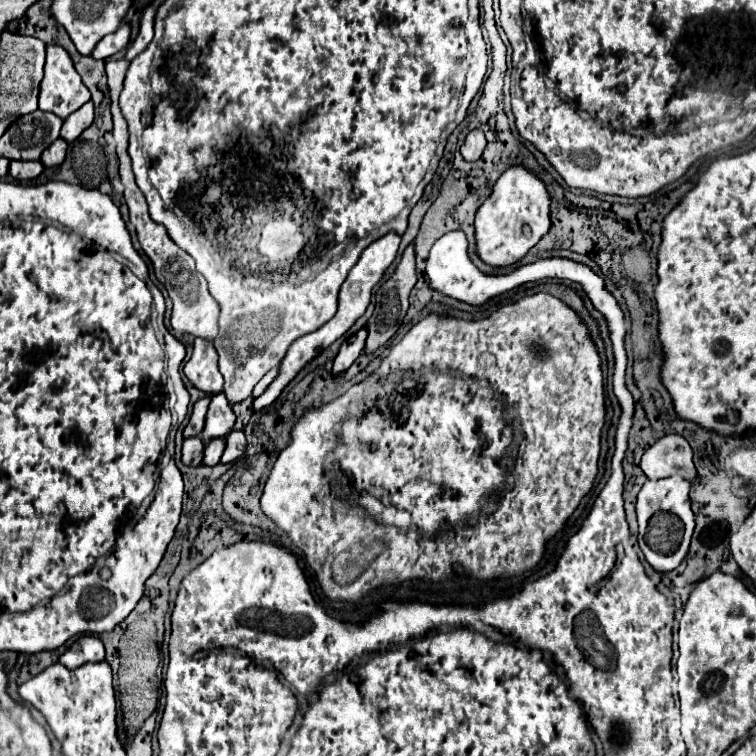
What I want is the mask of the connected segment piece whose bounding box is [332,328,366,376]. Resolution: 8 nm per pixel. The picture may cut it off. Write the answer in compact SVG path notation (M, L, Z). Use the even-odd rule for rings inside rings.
M362 328L356 334L350 334L344 340L344 344L342 344L342 348L332 364L332 376L340 376L342 372L346 372L352 366L352 362L360 356L360 352L364 348L364 340L366 340L366 328Z

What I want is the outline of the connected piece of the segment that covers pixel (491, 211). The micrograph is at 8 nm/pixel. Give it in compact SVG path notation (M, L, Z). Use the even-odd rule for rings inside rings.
M522 166L508 168L498 182L490 198L478 208L474 222L476 254L482 262L490 266L510 266L520 262L528 250L550 230L550 196L544 182ZM524 226L530 226L530 236L526 238Z

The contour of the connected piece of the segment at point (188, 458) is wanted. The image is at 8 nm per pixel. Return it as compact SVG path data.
M186 438L182 446L182 462L186 466L200 466L204 456L204 442L200 438Z

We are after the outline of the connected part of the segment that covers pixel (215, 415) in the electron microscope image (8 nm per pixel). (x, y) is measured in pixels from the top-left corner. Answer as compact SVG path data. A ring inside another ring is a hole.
M224 394L212 396L208 414L206 414L206 424L202 430L202 440L214 440L214 438L224 438L228 432L232 432L232 426L236 422L236 416L232 408L228 406L228 400Z

